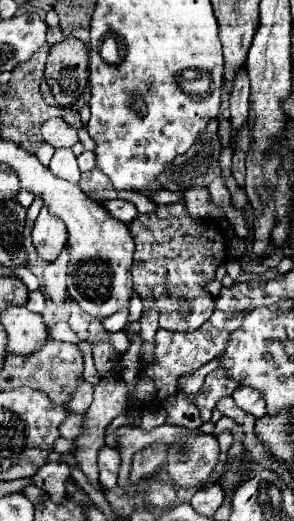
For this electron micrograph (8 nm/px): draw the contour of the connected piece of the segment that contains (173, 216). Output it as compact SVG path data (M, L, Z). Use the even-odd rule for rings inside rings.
M184 201L180 203L170 203L170 205L160 205L156 213L148 215L138 215L130 223L132 237L136 241L136 251L134 251L134 263L132 263L132 277L134 277L134 289L142 299L156 299L156 311L159 314L159 328L176 332L193 332L210 317L214 309L212 295L204 291L204 285L214 277L214 271L220 263L226 259L226 243L224 243L224 233L216 225L216 221L210 219L192 219L186 213ZM180 299L190 301L190 317L182 317L180 311Z

